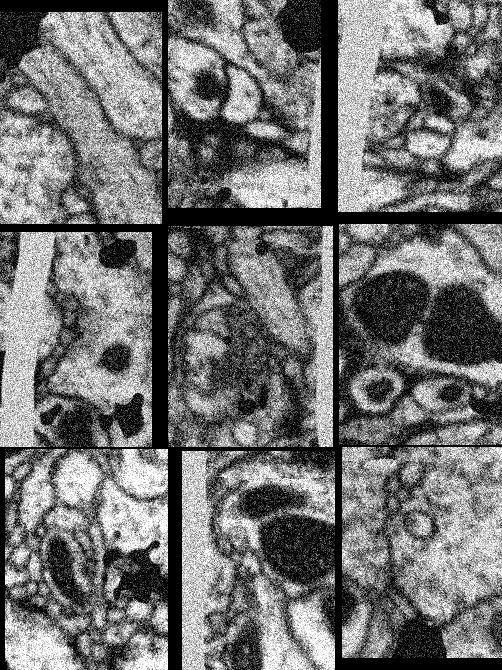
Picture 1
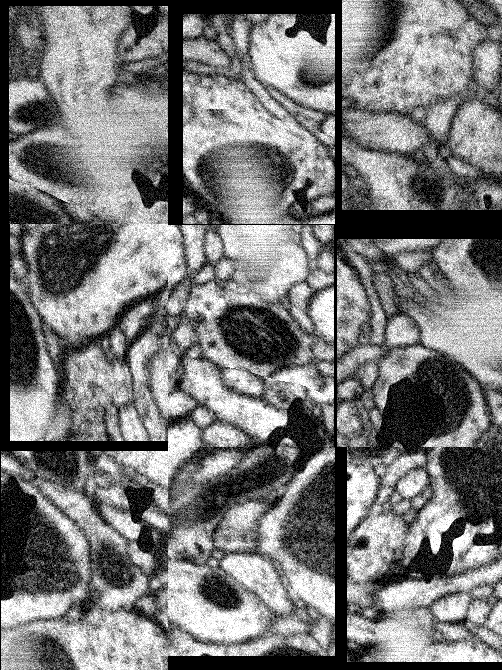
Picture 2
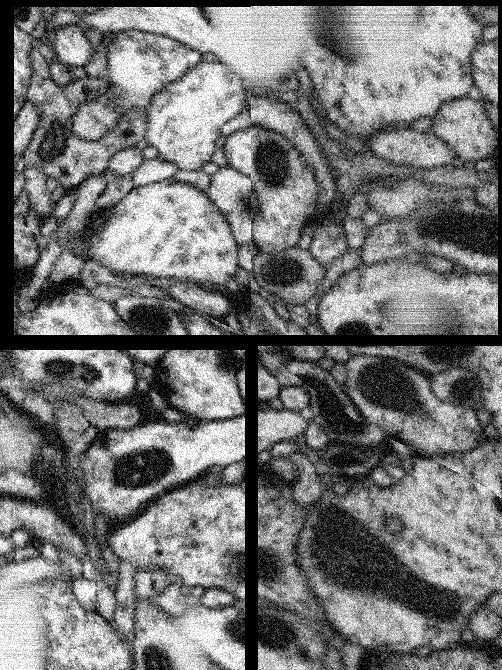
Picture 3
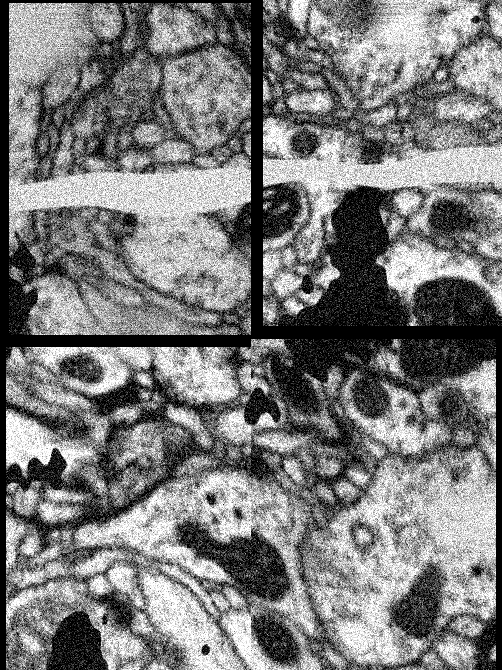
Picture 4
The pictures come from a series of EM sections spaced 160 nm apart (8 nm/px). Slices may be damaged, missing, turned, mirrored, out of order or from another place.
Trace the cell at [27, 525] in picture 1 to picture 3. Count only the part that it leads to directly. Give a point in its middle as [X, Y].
[22, 132]

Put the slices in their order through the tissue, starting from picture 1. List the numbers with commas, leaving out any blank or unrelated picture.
1, 4, 3, 2

